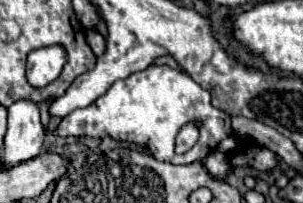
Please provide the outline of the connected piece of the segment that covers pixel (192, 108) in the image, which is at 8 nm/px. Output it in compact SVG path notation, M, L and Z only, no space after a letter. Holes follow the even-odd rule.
M150 66L148 70L136 72L124 80L118 80L110 86L110 90L100 96L88 108L78 108L62 118L56 134L58 136L90 136L90 138L104 138L106 134L114 140L136 142L146 146L156 160L170 162L170 164L204 164L208 154L218 146L220 140L230 136L234 130L232 126L222 126L226 114L222 110L212 108L210 94L200 84L196 84L190 74L170 68L170 66ZM200 120L200 142L188 150L186 154L174 152L174 138L178 130L188 124Z

